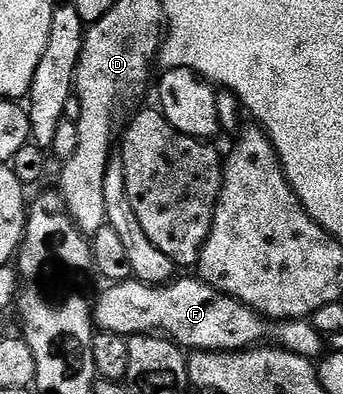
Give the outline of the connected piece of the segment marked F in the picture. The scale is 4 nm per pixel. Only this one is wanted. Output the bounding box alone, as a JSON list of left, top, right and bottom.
[92,275,326,363]

